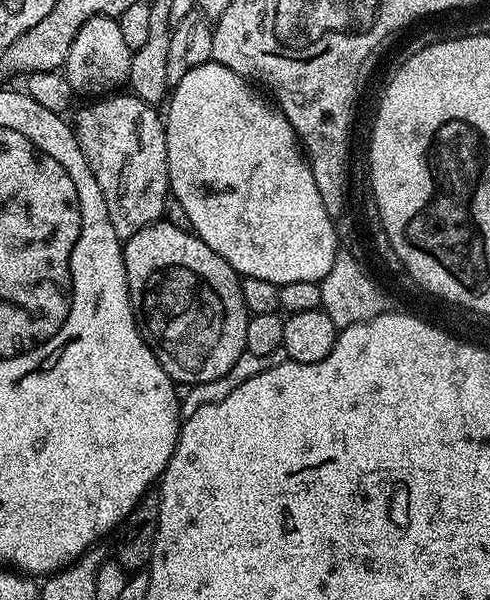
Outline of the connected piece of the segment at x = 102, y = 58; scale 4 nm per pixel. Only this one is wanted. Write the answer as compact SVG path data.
M94 16L89 18L77 30L77 38L73 38L73 46L67 55L65 75L69 78L69 86L80 97L102 98L127 84L127 75L131 65L132 50L125 46L125 38L121 35L121 26L113 16Z

